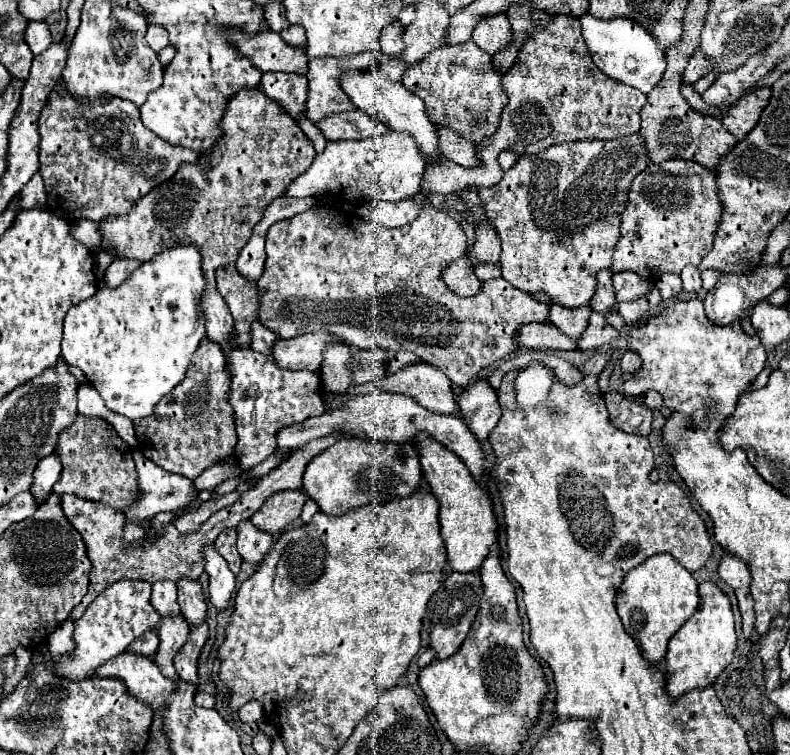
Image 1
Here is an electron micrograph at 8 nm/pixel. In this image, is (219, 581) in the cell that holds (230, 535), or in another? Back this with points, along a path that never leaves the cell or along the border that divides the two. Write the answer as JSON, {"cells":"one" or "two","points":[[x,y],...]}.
{"cells":"two","points":[[214,541],[214,544],[216,545],[218,552],[226,559],[226,562],[228,563],[230,570],[236,576]]}

